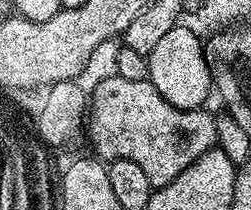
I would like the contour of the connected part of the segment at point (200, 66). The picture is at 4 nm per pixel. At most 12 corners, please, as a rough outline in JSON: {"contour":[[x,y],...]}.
{"contour":[[169,28],[147,55],[169,104],[198,110],[213,94],[204,39]]}

